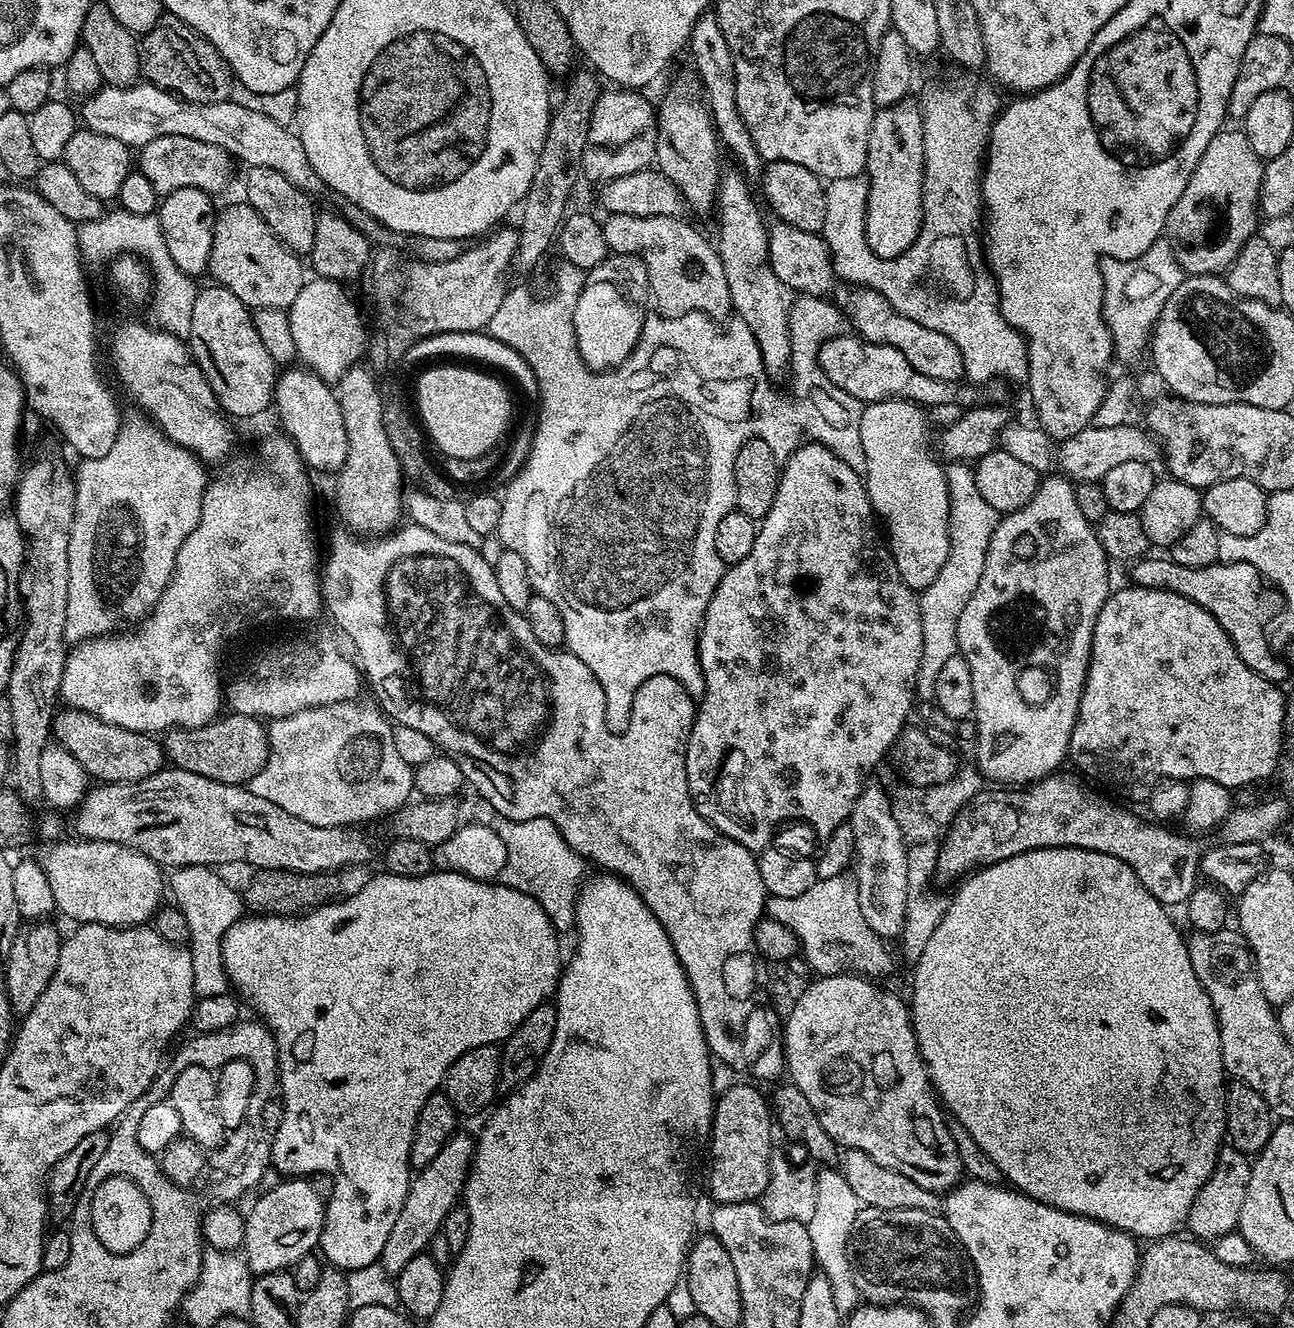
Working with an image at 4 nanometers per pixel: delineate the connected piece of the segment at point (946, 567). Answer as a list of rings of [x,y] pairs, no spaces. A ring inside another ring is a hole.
[[[952,462],[947,465],[948,493],[950,494],[950,518],[948,528],[952,531],[952,545],[948,551],[938,578],[919,593],[920,617],[922,618],[922,662],[916,679],[917,701],[932,700],[936,695],[936,683],[942,666],[951,656],[957,655],[956,635],[958,618],[970,602],[970,594],[978,590],[978,578],[982,578],[982,566],[986,566],[986,550],[998,523],[998,514],[986,498],[978,492],[976,473],[967,463]]]

